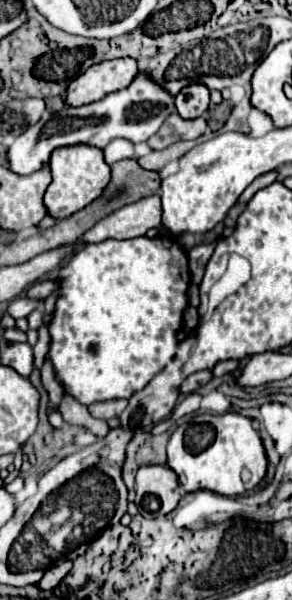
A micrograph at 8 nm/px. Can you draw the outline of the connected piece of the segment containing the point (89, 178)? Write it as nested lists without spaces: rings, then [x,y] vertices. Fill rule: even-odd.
[[[80,144],[78,148],[58,148],[58,152],[52,152],[50,168],[52,182],[44,194],[44,206],[54,220],[64,220],[94,202],[110,182],[110,166],[104,162],[102,150],[86,144]]]

